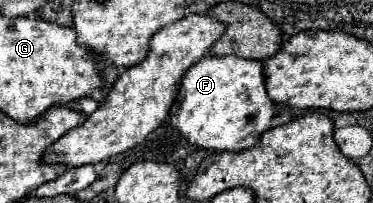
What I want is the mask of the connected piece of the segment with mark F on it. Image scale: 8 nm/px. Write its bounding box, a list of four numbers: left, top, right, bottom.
[170,55,278,151]

